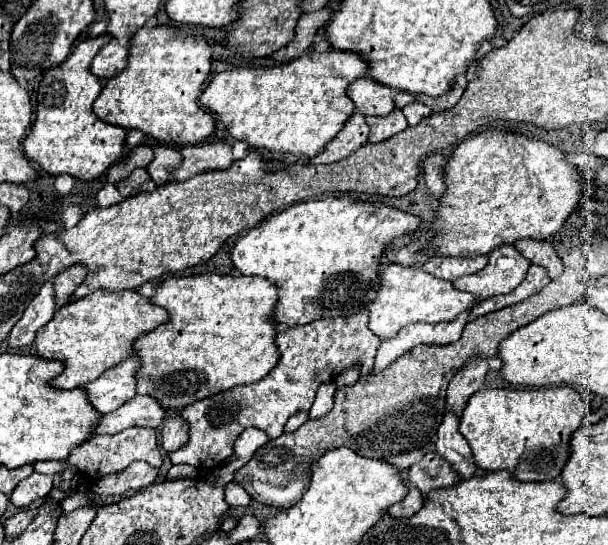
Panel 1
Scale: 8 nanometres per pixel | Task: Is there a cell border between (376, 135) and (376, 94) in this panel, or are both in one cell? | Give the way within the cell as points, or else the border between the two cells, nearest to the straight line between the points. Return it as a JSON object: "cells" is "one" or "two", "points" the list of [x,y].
{"cells":"two","points":[[365,117],[388,116],[392,111],[394,111],[396,107]]}

